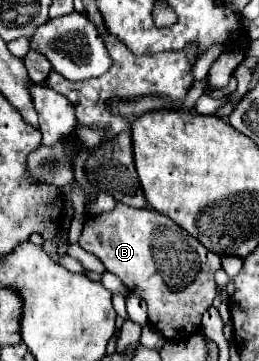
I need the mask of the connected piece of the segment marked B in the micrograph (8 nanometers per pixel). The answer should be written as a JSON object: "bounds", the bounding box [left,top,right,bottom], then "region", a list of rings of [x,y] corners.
{"bounds":[79,204,221,340],"region":[[[117,204],[115,210],[99,214],[83,226],[79,244],[83,250],[95,254],[111,274],[121,278],[125,286],[135,286],[133,292],[141,296],[149,306],[149,324],[159,330],[167,340],[189,338],[201,330],[201,316],[211,306],[217,292],[213,276],[221,268],[221,256],[207,250],[199,240],[179,228],[171,218],[151,208],[131,208],[125,204]]]}

